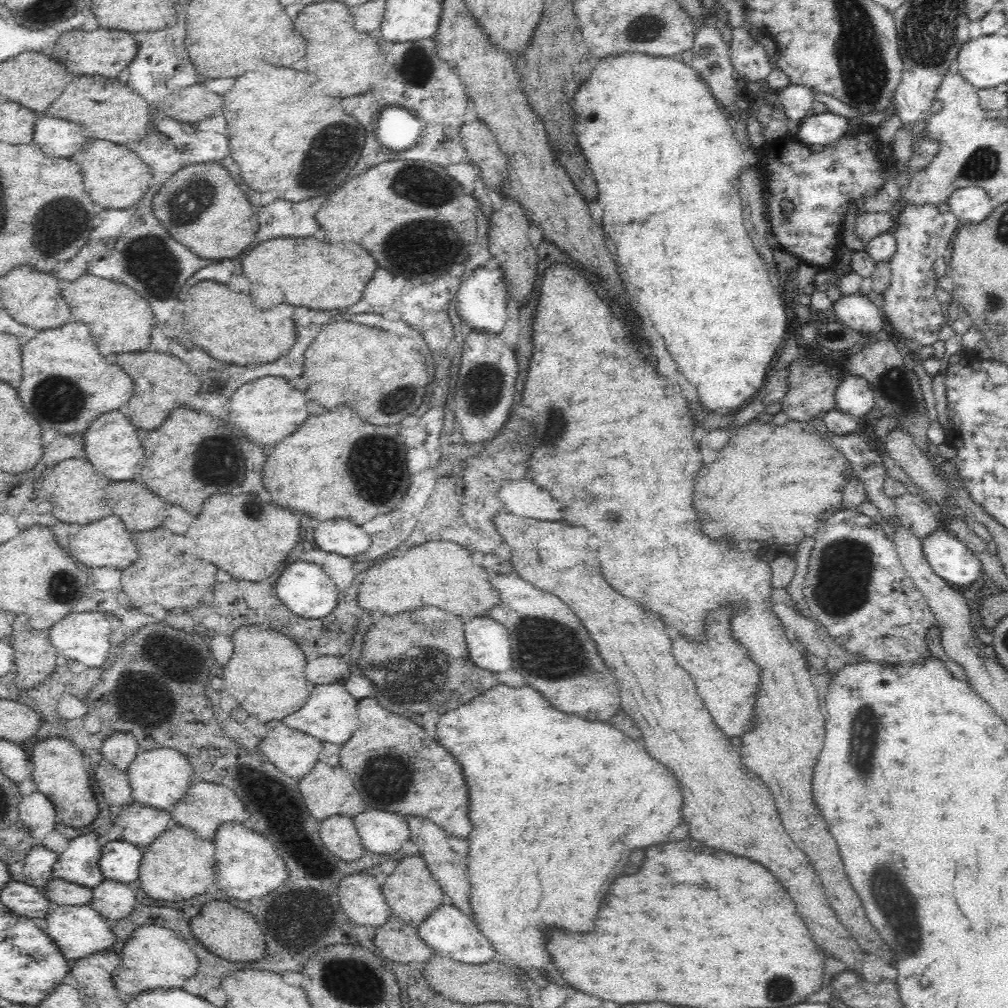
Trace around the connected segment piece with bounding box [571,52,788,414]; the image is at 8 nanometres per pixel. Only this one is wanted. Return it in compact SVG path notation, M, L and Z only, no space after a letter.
M630 52L630 54L604 58L598 64L595 62L590 74L582 84L578 84L571 107L574 111L575 135L593 172L598 202L604 210L601 222L604 232L608 234L608 238L616 242L618 260L624 268L628 282L634 284L638 302L648 310L650 320L654 322L654 328L658 330L658 334L664 338L668 352L678 364L678 370L684 374L687 382L694 384L696 390L700 392L702 406L716 414L727 410L736 411L754 397L760 391L761 385L765 383L770 373L768 364L772 362L776 350L780 348L788 326L783 294L774 290L768 269L764 266L760 255L756 254L748 238L748 232L744 228L745 220L742 220L742 198L740 198L740 186L738 186L741 170L759 162L764 156L766 143L754 149L748 149L736 141L733 124L729 123L723 107L716 102L706 83L700 81L699 75L690 64L684 63L682 56L646 56L641 52L638 54Z

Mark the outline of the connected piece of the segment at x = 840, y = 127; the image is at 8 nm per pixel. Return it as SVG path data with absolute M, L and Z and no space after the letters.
M824 111L803 118L796 132L797 140L810 147L813 144L828 146L837 143L847 135L848 119Z

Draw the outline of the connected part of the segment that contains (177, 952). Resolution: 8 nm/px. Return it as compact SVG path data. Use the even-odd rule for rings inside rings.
M146 925L137 928L126 941L122 950L121 963L113 972L112 980L117 990L134 998L146 991L158 989L182 989L188 981L193 981L199 967L199 959L190 946L182 940L176 931L158 925Z

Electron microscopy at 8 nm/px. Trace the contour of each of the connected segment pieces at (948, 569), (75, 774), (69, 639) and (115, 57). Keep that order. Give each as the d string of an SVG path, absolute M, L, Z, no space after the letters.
M942 529L924 536L920 545L934 574L947 583L967 586L983 573L980 559L965 543Z
M50 737L36 743L28 766L34 776L37 790L45 794L55 807L58 823L65 827L79 829L98 821L99 805L95 792L90 784L83 754L76 748L73 741Z
M101 612L67 614L49 628L49 639L58 656L82 662L88 668L98 668L110 656L110 623Z
M72 30L60 36L56 41L56 48L52 52L52 58L68 68L72 74L100 75L102 78L117 78L118 74L132 62L136 56L138 45L134 41L132 34L120 32L120 30L92 30L92 32L82 32L82 30Z

